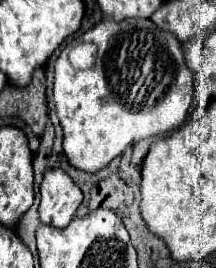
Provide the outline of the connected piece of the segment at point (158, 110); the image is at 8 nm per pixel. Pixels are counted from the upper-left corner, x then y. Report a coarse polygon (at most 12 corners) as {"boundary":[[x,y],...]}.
{"boundary":[[147,18],[81,40],[95,68],[55,62],[73,168],[187,122],[195,74]]}

